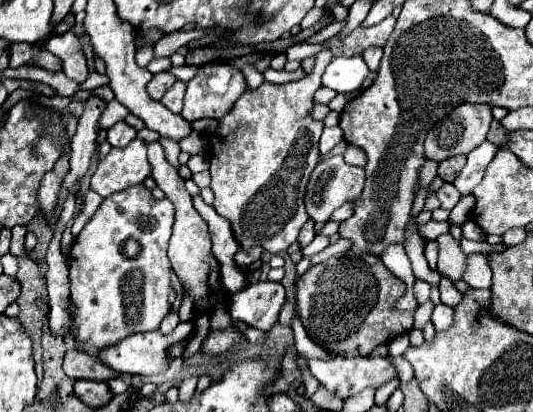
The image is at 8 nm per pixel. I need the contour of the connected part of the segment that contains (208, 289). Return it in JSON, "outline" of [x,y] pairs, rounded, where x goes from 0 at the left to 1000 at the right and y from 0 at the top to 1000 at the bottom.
{"outline":[[[274,345],[274,359],[278,359],[278,393],[285,403],[285,432],[293,437],[296,456],[304,456],[304,466],[330,500],[330,539],[326,539],[326,563],[323,563],[323,578],[319,578],[315,626],[323,636],[330,670],[341,684],[345,709],[364,728],[368,752],[371,757],[394,757],[402,748],[402,738],[420,728],[420,704],[417,704],[417,689],[413,689],[413,641],[394,607],[390,549],[379,534],[379,524],[368,515],[368,505],[360,500],[360,481],[345,456],[345,437],[338,432],[334,413],[315,398],[304,354],[296,345]]]}

